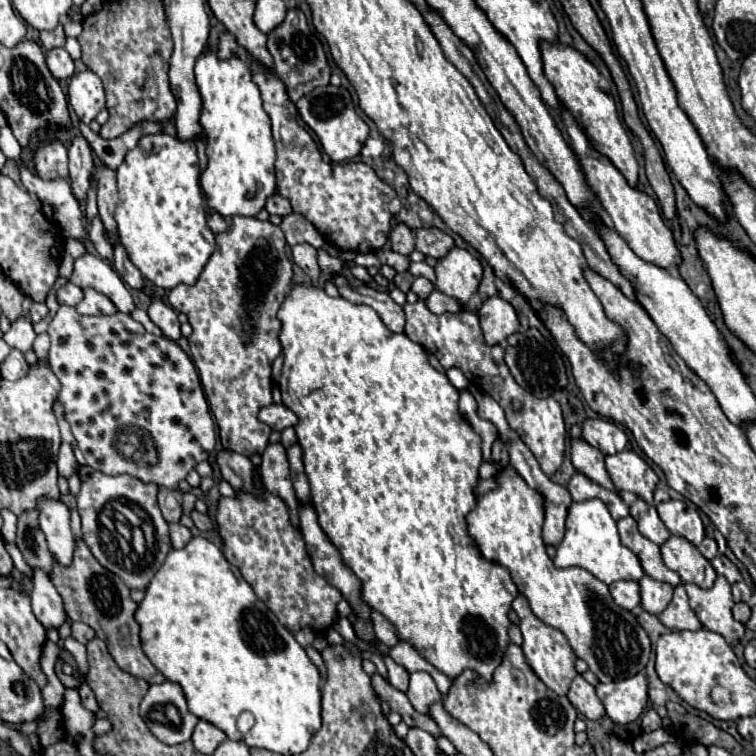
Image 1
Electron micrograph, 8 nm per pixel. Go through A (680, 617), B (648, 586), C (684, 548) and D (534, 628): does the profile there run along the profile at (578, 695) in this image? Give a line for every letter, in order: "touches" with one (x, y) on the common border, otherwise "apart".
A: apart
B: apart
C: apart
D: touches (570, 683)

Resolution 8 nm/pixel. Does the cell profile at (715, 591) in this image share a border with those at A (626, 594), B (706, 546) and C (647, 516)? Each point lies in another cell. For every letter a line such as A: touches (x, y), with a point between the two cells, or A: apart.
A: apart
B: apart
C: apart

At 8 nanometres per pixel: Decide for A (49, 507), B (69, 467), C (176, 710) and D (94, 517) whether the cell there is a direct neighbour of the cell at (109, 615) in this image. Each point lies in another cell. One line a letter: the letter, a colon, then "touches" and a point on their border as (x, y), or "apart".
A: touches (72, 558)
B: apart
C: touches (157, 683)
D: touches (104, 566)

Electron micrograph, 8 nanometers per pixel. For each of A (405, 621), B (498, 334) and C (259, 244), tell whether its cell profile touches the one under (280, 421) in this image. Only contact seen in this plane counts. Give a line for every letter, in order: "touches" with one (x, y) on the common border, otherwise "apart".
A: touches (292, 411)
B: apart
C: touches (262, 421)

